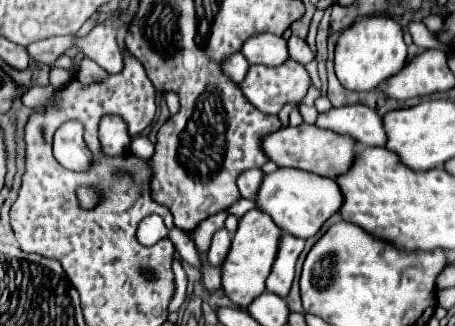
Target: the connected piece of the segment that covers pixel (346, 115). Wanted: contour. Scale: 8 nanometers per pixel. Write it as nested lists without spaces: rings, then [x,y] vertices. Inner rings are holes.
[[[349,105],[321,113],[317,123],[321,129],[331,129],[341,135],[351,135],[359,147],[385,147],[387,133],[381,115],[365,105]]]

